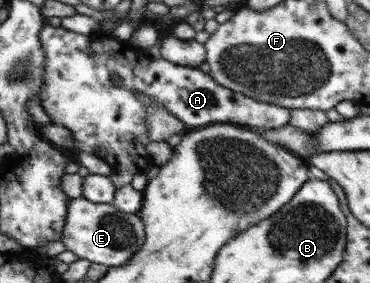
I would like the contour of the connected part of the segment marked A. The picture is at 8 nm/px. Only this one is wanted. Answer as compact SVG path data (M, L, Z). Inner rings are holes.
M44 23L40 29L39 41L44 52L42 74L44 83L38 95L42 109L52 124L65 127L67 147L76 154L93 155L110 167L110 175L107 178L115 189L129 185L135 175L142 174L145 168L151 165L150 155L144 151L149 139L144 125L147 113L141 102L141 96L148 96L151 101L165 107L165 110L181 121L185 127L202 128L202 125L208 123L234 123L247 127L278 129L288 123L288 108L229 91L216 84L209 74L203 73L198 67L178 66L161 58L150 59L143 52L144 49L129 45L126 41L116 41L111 33L78 35L62 27L51 27ZM110 73L116 73L118 86L112 84Z

